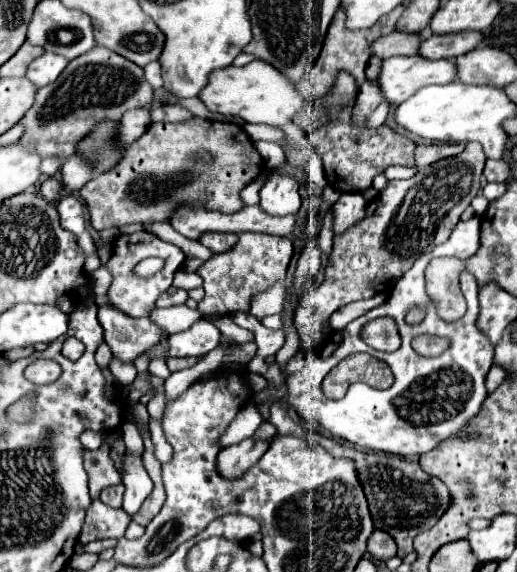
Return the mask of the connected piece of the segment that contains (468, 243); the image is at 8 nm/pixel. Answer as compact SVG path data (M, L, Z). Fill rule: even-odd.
M474 216L468 222L458 222L448 242L436 246L430 254L422 254L414 266L396 282L394 290L390 292L388 300L362 314L360 318L352 320L340 334L332 332L328 342L318 352L308 352L306 366L286 379L287 403L303 420L318 422L326 430L330 430L334 436L348 440L360 448L368 450L380 450L388 454L396 454L402 458L420 458L422 454L428 454L434 450L440 442L448 438L468 438L470 434L464 432L464 428L476 418L476 412L480 412L484 400L486 400L486 388L484 378L492 366L492 346L488 340L474 328L476 316L478 316L478 284L476 278L468 272L462 272L460 286L462 294L468 302L468 312L458 322L446 324L438 318L430 298L424 294L424 270L428 262L436 256L456 256L456 258L470 258L480 248L482 218ZM414 308L420 308L426 312L424 320L416 326L410 326L406 322L406 314ZM378 316L392 316L398 324L402 346L396 352L378 352L374 348L368 348L360 340L360 328L378 318ZM418 334L440 334L452 338L452 348L448 352L436 356L436 358L424 358L416 354L410 346L410 340ZM462 336L462 338L460 338ZM354 352L366 352L376 356L378 360L386 362L392 368L394 384L388 390L376 390L368 386L350 386L348 394L342 400L328 400L322 394L322 380L324 376L346 356ZM462 362L462 364L460 364Z

